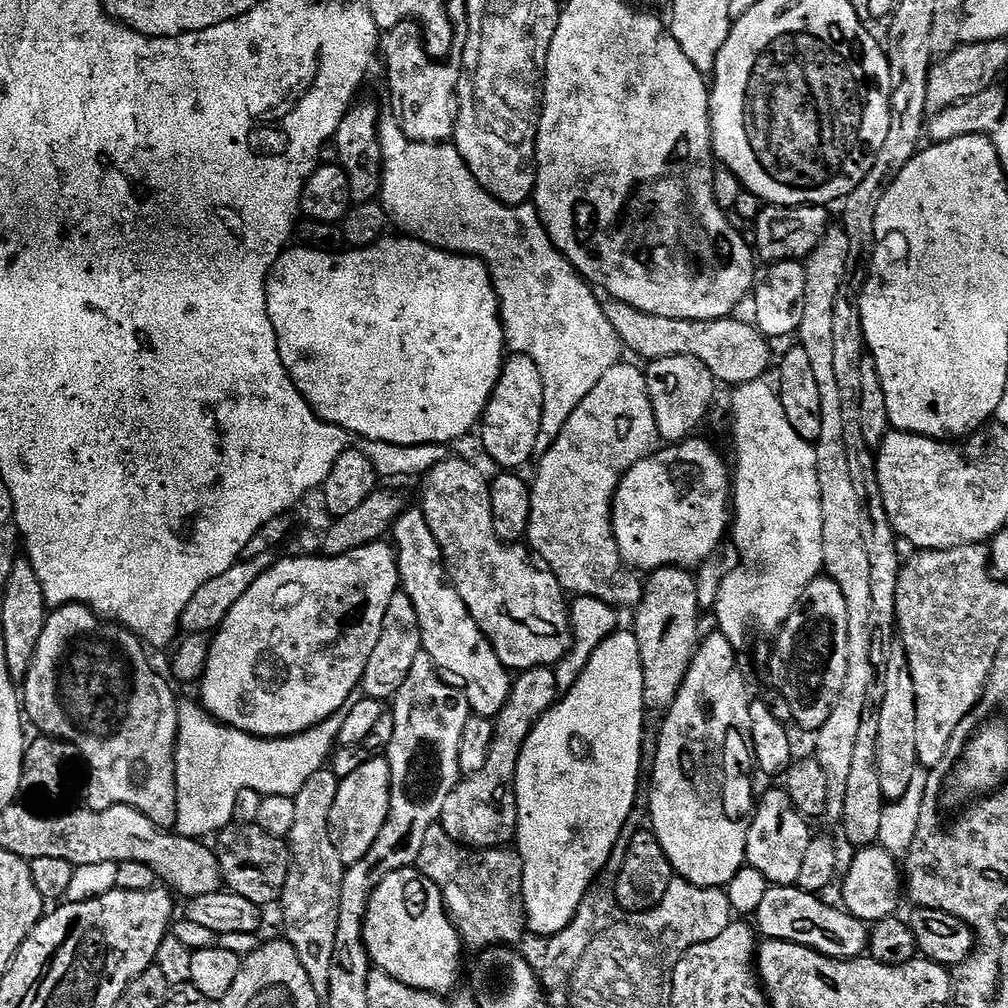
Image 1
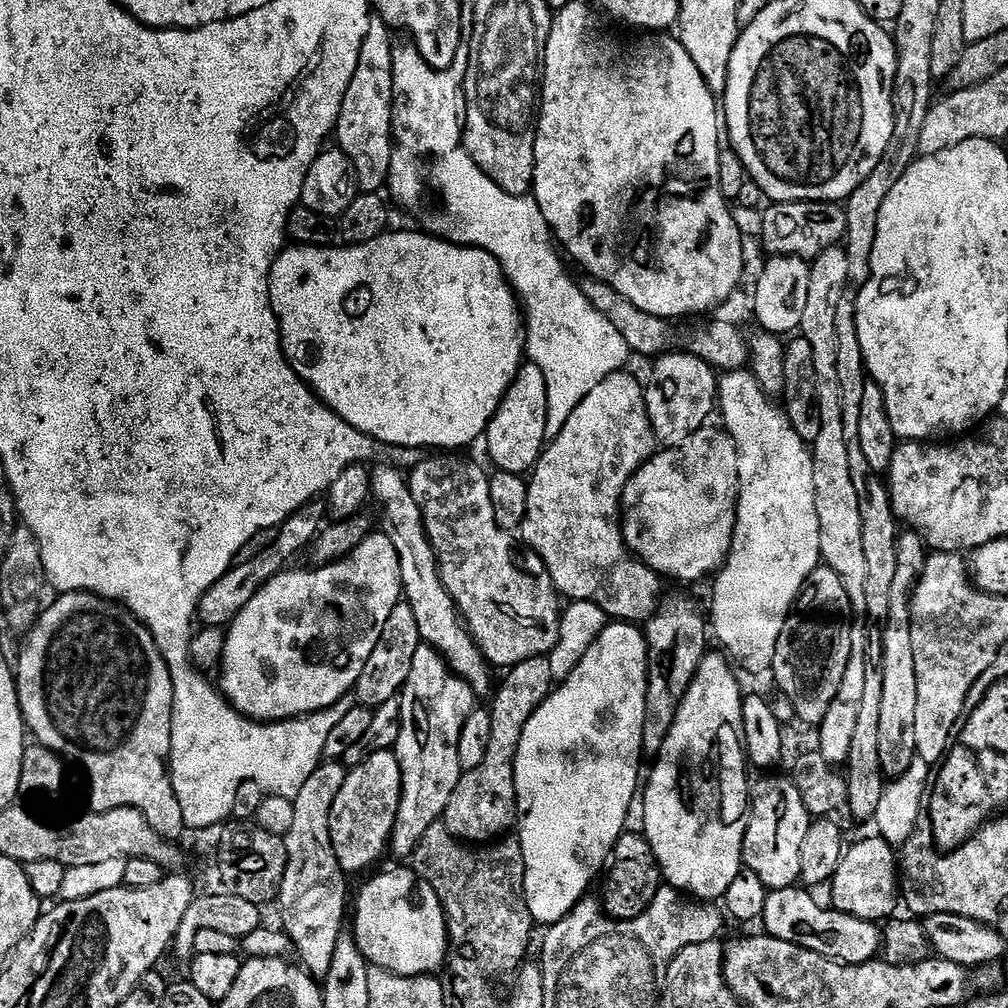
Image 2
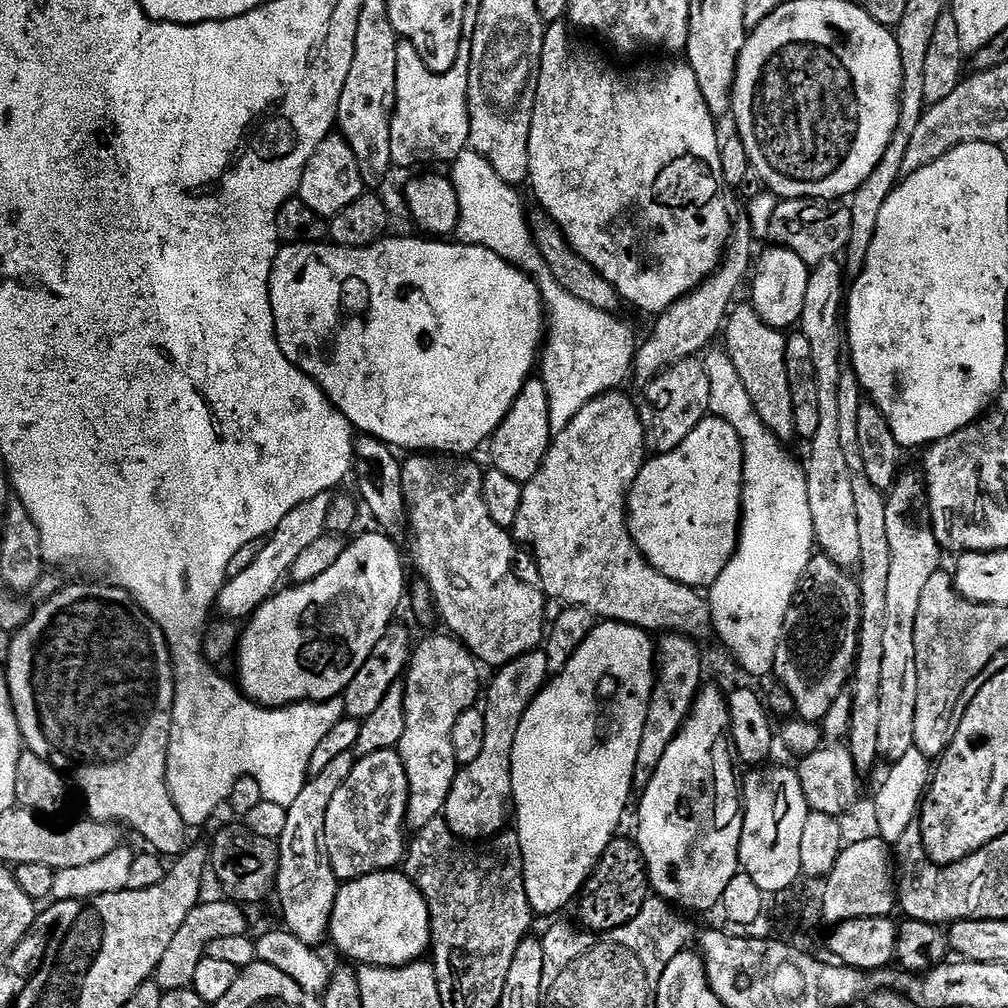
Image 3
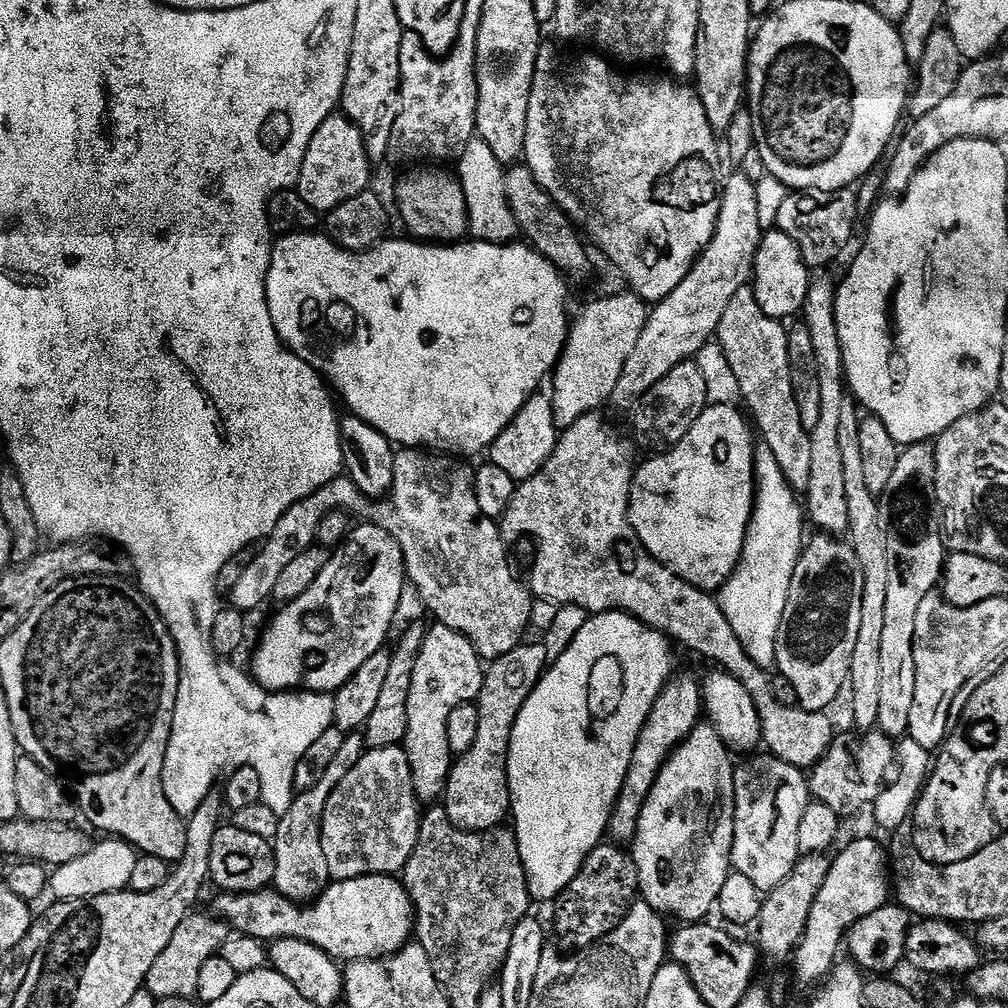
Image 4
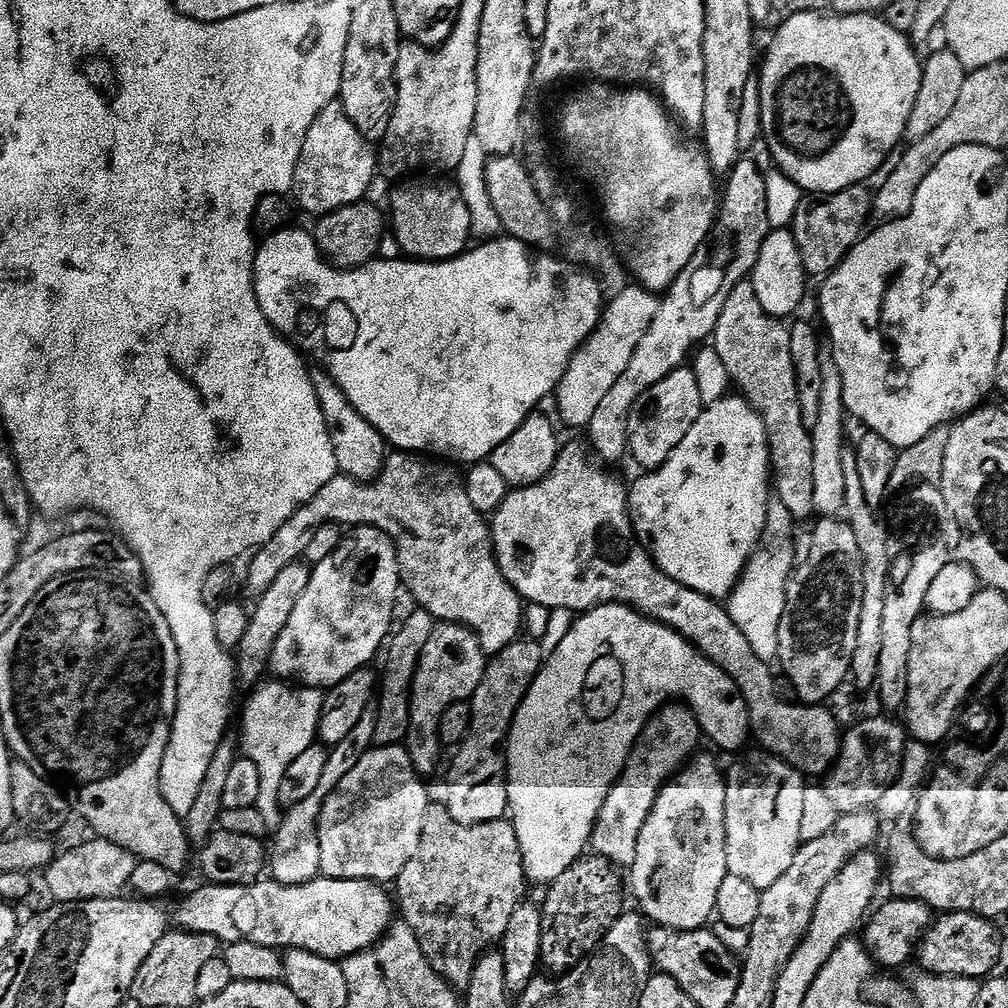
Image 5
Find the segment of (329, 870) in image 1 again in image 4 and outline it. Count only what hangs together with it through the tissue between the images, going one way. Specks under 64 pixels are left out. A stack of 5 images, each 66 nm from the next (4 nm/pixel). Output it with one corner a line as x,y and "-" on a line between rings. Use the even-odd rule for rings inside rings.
360,734
345,735
344,745
338,754
331,757
325,766
324,772
319,773
316,785
308,792
300,792
293,799
290,810
281,819
280,829
274,841
276,849
276,878
275,891
282,893
288,900
297,902
312,902
328,887
331,876
326,861
326,854
322,848
320,824
324,821
326,802
330,794
354,770
354,766
366,751
366,740

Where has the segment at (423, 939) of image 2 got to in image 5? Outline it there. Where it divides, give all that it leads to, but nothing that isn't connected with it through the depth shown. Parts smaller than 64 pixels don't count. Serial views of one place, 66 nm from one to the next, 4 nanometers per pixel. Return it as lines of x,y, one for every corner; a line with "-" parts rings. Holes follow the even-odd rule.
262,878
248,886
209,883
207,887
185,898
179,927
185,932
210,934
225,945
249,940
258,946
297,948
343,962
348,956
375,948
394,923
393,897
383,883
374,880
317,878
304,885
284,885

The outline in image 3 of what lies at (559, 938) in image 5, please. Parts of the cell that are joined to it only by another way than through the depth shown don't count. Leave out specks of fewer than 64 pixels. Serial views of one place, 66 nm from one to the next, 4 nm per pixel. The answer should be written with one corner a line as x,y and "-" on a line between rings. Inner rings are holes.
632,838
614,839
610,842
610,846
606,846
602,858
596,863
592,877
580,890
578,905
580,904
581,922
579,923
592,934
609,932
611,928
617,928
633,920
642,910
649,895
648,867
644,855
640,852
640,845

